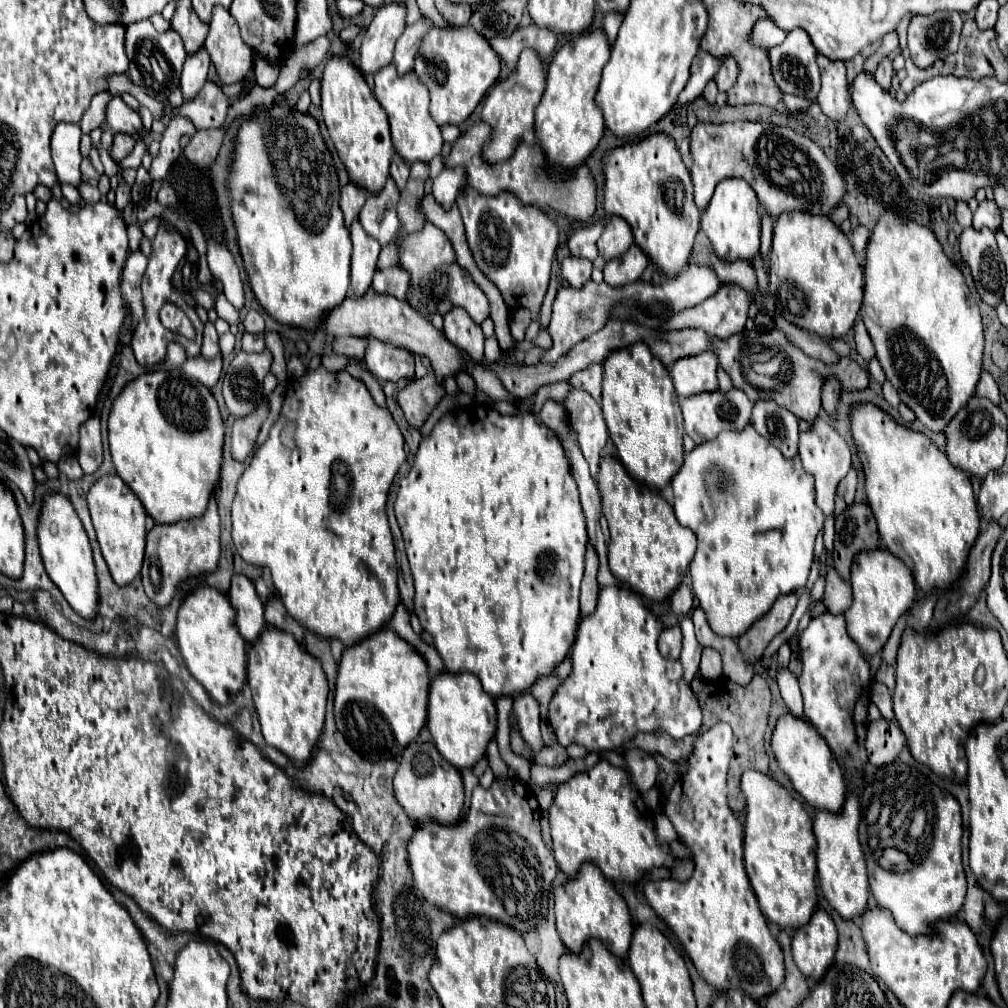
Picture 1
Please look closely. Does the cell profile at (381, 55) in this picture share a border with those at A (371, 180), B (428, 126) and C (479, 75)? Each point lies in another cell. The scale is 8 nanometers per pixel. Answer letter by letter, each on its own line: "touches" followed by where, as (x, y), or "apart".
A: touches (359, 70)
B: touches (382, 67)
C: apart

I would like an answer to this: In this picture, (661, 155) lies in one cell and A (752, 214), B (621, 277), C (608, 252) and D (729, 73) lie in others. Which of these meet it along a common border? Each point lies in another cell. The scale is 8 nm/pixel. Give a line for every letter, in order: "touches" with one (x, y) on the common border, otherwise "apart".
A: touches (699, 220)
B: touches (643, 252)
C: touches (626, 222)
D: apart

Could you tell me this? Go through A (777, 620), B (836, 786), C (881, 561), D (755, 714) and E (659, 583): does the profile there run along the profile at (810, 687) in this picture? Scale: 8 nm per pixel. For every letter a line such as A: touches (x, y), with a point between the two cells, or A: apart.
A: apart
B: touches (828, 744)
C: touches (852, 638)
D: apart
E: apart

